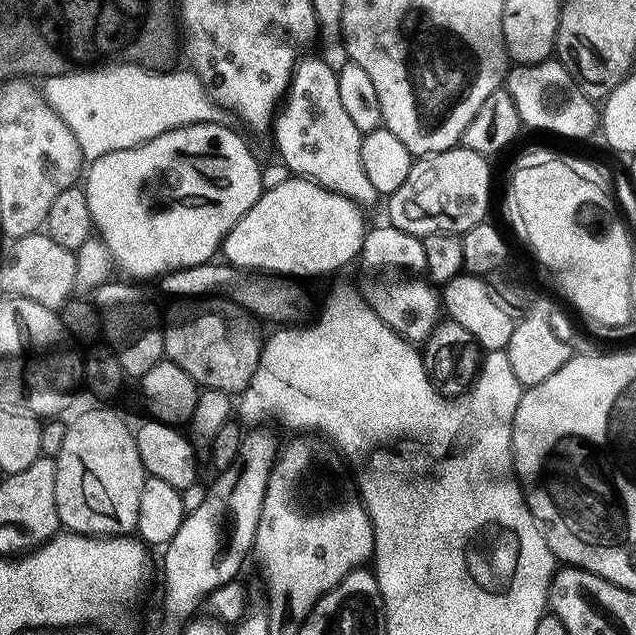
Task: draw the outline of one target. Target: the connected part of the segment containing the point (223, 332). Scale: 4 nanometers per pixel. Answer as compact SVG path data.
M211 298L206 302L187 302L184 308L168 322L162 325L163 351L166 359L173 361L181 370L185 370L195 383L203 388L216 388L228 394L242 393L253 378L253 370L257 370L261 335L255 329L256 321L238 305L230 302L220 302Z

